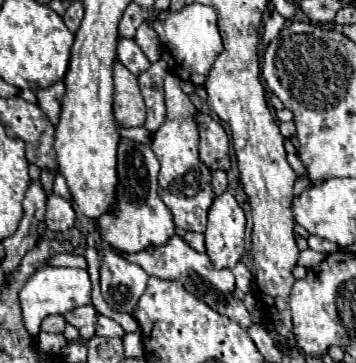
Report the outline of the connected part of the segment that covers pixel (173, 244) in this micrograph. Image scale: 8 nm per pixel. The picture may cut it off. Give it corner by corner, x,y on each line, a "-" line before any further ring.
172,236
168,244
154,248
154,250
144,250
138,254
122,254
128,262
140,264
148,276
158,276
162,280
178,280
186,292
192,292
196,298
202,298
212,310
220,312
222,316
228,316
230,320
236,320
242,328
248,328
252,324
252,318
244,306
242,300
234,298
234,276
228,268
216,270
212,268
214,264
208,260
208,254
200,254
196,250
192,250
182,238

